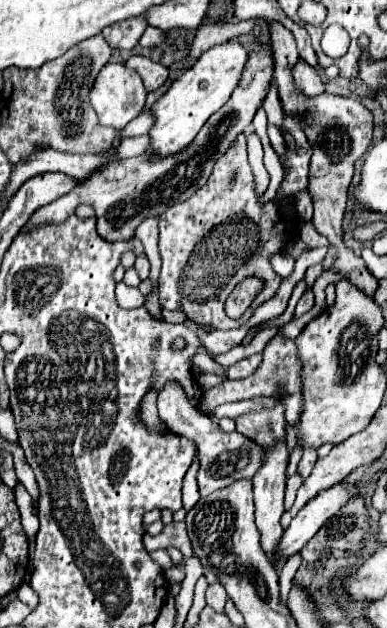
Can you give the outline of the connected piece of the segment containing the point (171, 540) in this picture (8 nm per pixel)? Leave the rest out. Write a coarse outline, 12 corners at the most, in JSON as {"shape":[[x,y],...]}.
{"shape":[[168,523],[160,535],[144,535],[144,547],[176,547],[184,559],[192,545],[184,523]]}

